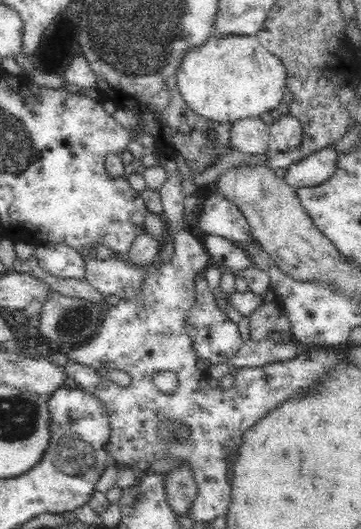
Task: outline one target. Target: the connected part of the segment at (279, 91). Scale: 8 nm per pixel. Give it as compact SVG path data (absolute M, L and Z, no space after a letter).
M210 36L200 47L185 51L177 69L177 88L184 101L204 119L231 125L244 118L259 117L264 112L275 112L286 93L286 66L270 53L257 36Z

